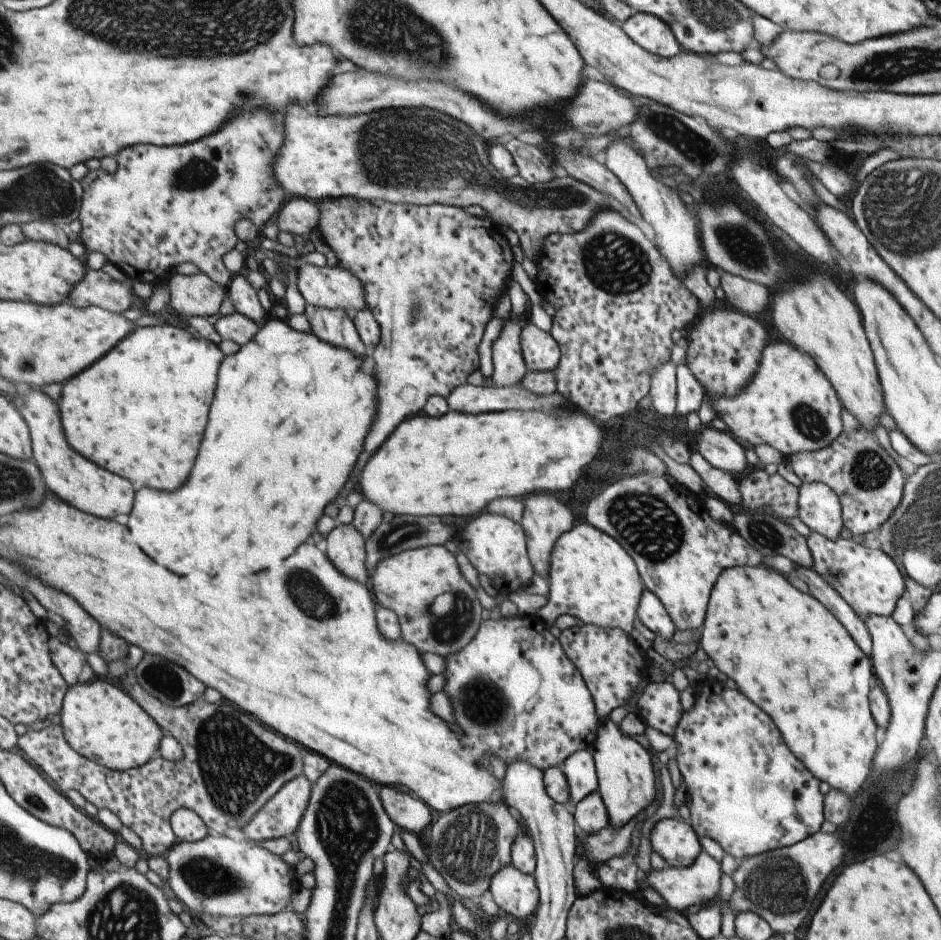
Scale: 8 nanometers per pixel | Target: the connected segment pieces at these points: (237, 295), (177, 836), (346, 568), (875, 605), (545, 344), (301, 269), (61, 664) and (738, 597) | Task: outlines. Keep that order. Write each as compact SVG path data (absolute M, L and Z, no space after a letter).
M239 273L232 275L231 282L225 290L235 311L247 315L258 326L263 325L268 315L257 301L256 290L250 286L246 276Z
M177 809L171 813L169 831L173 841L195 842L209 834L198 814L189 809Z
M335 524L326 534L325 554L331 564L349 580L368 585L364 538L353 525Z
M810 531L806 545L812 556L811 569L832 586L839 596L861 617L865 615L887 616L904 594L904 582L898 566L878 548L869 548L854 536L847 539L828 539L825 535Z
M531 322L520 328L520 351L525 366L533 372L553 371L560 357L555 339Z
M301 263L296 270L296 287L306 304L328 309L343 309L349 317L353 317L358 310L366 308L361 283L351 271L339 266L316 267Z
M49 636L48 649L51 662L67 686L85 684L93 678L94 673L85 659L86 654L73 643L63 644L57 637Z
M763 565L727 567L710 590L699 649L699 655L711 658L717 670L735 682L745 698L757 704L775 722L787 748L819 782L827 782L849 797L860 790L868 778L877 748L875 724L867 706L867 694L874 680L872 664L825 606Z

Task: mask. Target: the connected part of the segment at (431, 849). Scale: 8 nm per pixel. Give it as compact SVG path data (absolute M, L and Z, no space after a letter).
M501 802L467 804L449 810L431 824L427 859L439 876L461 899L477 899L488 890L493 873L510 863L510 846L520 832L520 824L513 812Z

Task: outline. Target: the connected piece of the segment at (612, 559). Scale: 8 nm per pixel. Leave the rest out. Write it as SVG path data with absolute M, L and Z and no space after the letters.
M587 522L575 524L559 535L548 560L548 596L535 616L547 627L561 614L578 618L581 624L620 628L631 632L636 606L644 589L637 567L627 552L608 534Z

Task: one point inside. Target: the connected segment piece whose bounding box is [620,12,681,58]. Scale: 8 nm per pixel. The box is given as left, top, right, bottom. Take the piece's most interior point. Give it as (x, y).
(650, 33)

